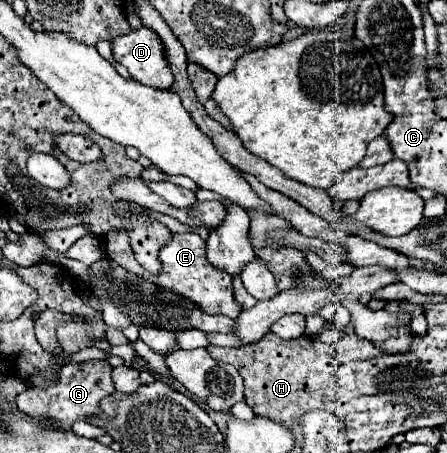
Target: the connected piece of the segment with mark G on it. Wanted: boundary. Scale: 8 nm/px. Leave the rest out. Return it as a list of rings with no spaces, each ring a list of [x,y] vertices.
[[[84,361],[84,363],[68,363],[60,369],[60,383],[54,387],[38,387],[26,389],[16,397],[16,405],[28,417],[44,417],[48,421],[56,421],[62,429],[72,429],[74,421],[92,423],[94,417],[102,413],[100,401],[112,395],[116,389],[110,379],[112,367],[108,361]]]

